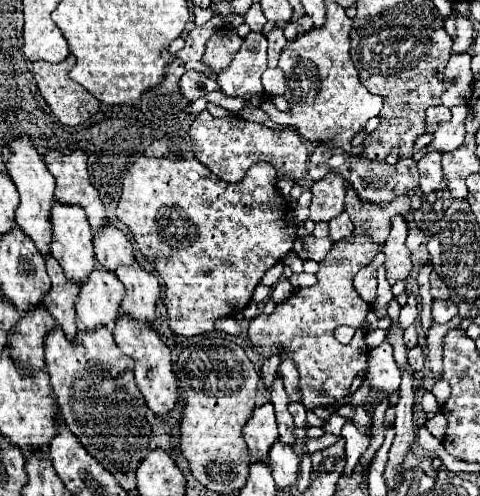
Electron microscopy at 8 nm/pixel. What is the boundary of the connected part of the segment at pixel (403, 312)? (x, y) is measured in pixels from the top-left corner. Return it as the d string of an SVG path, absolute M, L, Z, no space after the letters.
M413 295L408 296L407 304L401 308L399 314L399 323L403 330L406 330L411 324L414 323L418 317L419 311L417 307L417 300Z

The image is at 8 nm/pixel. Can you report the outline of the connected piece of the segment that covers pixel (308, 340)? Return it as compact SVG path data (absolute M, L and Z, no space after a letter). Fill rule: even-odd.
M365 235L335 243L327 257L319 263L317 283L313 287L295 291L285 303L279 303L271 315L261 313L249 325L249 339L261 355L269 357L271 345L289 351L289 357L299 369L299 389L307 409L325 407L331 405L333 399L345 397L353 379L367 369L369 349L365 345L363 323L371 305L367 305L355 291L353 277L377 255L377 251L379 245ZM337 325L351 325L357 331L351 343L341 345L333 337L333 329Z

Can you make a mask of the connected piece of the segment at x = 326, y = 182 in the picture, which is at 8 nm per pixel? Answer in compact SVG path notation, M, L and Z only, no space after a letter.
M329 173L323 179L315 181L311 187L311 219L317 221L331 221L343 211L345 199L345 179L339 173Z

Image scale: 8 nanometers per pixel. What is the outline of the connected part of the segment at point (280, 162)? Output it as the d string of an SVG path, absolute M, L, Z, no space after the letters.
M203 111L191 125L189 137L193 141L195 157L207 165L217 177L227 183L237 183L245 177L251 165L259 161L269 161L275 165L279 175L287 175L295 181L307 175L307 159L309 159L309 143L297 133L297 129L269 129L261 123L245 121L237 115L213 117L209 111Z

